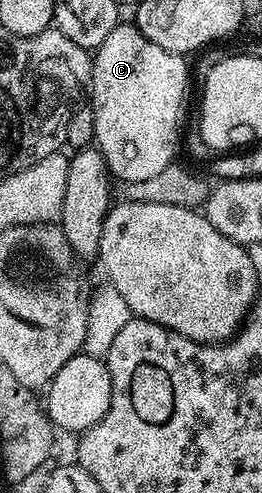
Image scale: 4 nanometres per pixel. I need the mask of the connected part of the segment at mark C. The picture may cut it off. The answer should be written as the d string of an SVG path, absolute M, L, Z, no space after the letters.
M120 23L108 34L108 39L104 39L104 43L100 43L98 49L93 50L92 64L90 66L90 83L88 86L88 104L90 110L94 113L96 119L96 131L94 132L94 145L102 152L106 160L106 167L110 171L111 178L118 177L125 183L133 183L136 181L147 181L152 179L152 175L160 175L160 171L164 171L164 167L168 167L175 160L174 152L180 149L180 129L178 133L178 120L182 117L182 100L186 97L186 61L187 58L180 53L173 53L164 47L160 47L156 43L152 43L152 39L148 39L140 30L137 24Z

